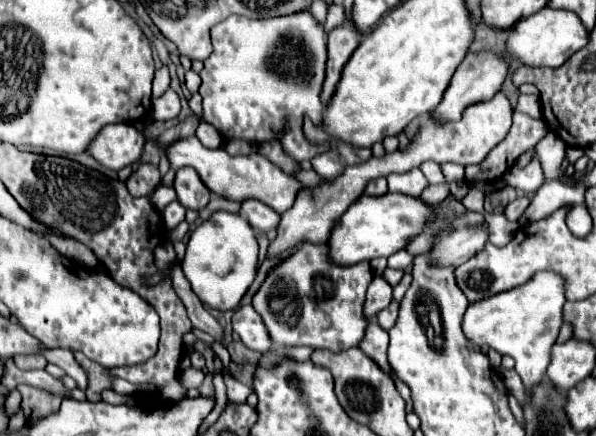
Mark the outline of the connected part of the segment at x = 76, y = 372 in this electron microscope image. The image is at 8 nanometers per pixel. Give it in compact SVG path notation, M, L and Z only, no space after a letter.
M47 349L47 353L43 351L43 357L49 359L49 363L55 363L57 367L61 367L69 377L73 377L77 381L79 389L83 389L83 391L87 389L87 373L75 361L71 351L67 351L67 349Z

